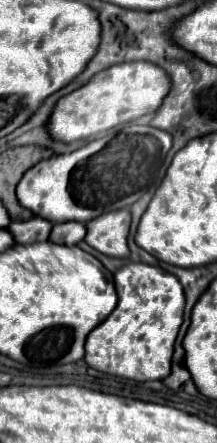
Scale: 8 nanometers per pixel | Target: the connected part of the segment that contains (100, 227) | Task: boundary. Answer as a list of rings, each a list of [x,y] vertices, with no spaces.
[[[116,210],[102,214],[100,218],[94,218],[88,222],[88,234],[86,242],[112,258],[128,258],[128,230],[130,230],[130,212],[128,210]]]

